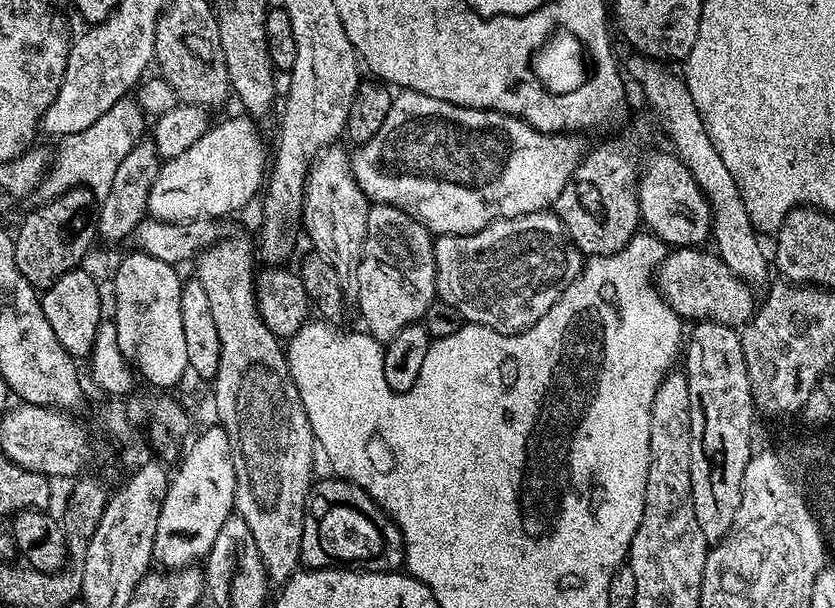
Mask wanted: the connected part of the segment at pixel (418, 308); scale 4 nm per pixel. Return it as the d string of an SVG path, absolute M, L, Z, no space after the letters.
M373 203L369 207L364 253L360 256L360 264L356 267L358 298L355 303L360 307L360 316L364 319L363 327L368 335L373 336L378 342L390 341L406 325L417 323L423 317L424 311L432 305L432 301L437 299L433 243L433 233L400 208L378 203Z

